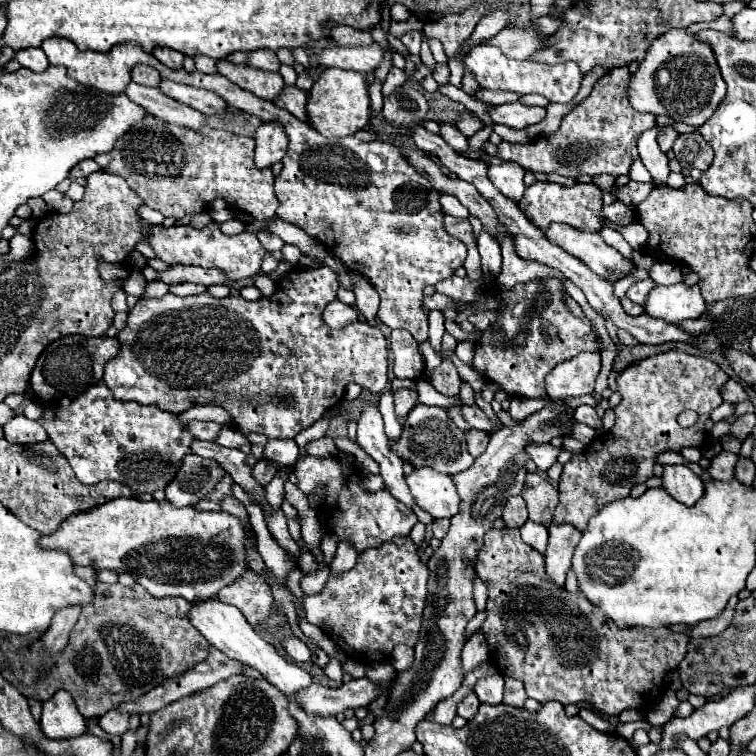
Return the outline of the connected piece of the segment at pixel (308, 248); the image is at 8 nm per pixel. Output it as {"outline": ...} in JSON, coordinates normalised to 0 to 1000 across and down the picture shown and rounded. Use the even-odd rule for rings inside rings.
{"outline":[[[364,288],[364,291],[356,296],[356,304],[358,304],[361,310],[366,310],[374,320],[396,325],[396,331],[403,333],[406,339],[427,341],[427,339],[433,336],[430,328],[422,325],[422,323],[417,323],[417,320],[411,320],[411,315],[409,315],[398,302],[393,302],[393,299],[382,299],[380,294],[374,294],[374,291],[369,291],[369,288]]]}

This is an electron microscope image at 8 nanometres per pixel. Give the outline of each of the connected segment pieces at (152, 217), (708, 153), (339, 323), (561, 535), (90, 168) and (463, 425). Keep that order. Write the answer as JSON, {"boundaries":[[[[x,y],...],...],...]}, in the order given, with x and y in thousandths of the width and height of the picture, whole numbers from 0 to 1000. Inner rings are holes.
{"boundaries":[[[[193,271],[187,272],[183,278],[184,286],[189,288],[189,292],[198,296],[214,296],[218,287],[213,280],[202,278]]],[[[925,172],[911,177],[898,177],[898,183],[890,190],[890,201],[903,222],[935,225],[943,214],[943,196],[933,188]]],[[[440,397],[435,405],[430,405],[427,423],[435,434],[454,434],[472,423],[472,413],[470,413],[470,407],[454,402],[451,397]]],[[[729,693],[726,696],[726,722],[721,730],[724,762],[734,775],[747,772],[747,762],[755,754],[758,728],[769,712],[769,704],[753,693]]],[[[114,210],[97,220],[97,225],[94,225],[94,230],[97,233],[102,233],[102,235],[112,235],[112,233],[118,233],[120,228],[128,228],[128,225],[134,225],[134,222],[128,222],[128,217],[126,217],[124,210]]],[[[607,536],[597,537],[589,542],[591,548],[599,553],[599,558],[602,558],[602,561],[604,561],[610,569],[615,569],[615,571],[620,571],[620,569],[623,569],[623,563],[620,563],[620,561],[618,561],[618,558],[610,553],[610,540]]]]}

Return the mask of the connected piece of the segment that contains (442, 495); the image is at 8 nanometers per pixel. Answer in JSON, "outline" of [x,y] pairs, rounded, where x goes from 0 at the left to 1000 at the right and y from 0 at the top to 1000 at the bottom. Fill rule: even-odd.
{"outline":[[[554,619],[536,635],[552,667],[573,685],[599,685],[607,677],[610,659],[591,627],[573,624],[573,619]]]}

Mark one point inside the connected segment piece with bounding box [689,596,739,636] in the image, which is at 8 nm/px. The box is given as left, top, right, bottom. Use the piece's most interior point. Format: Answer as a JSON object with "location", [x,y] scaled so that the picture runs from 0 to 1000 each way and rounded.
{"location":[937,829]}

